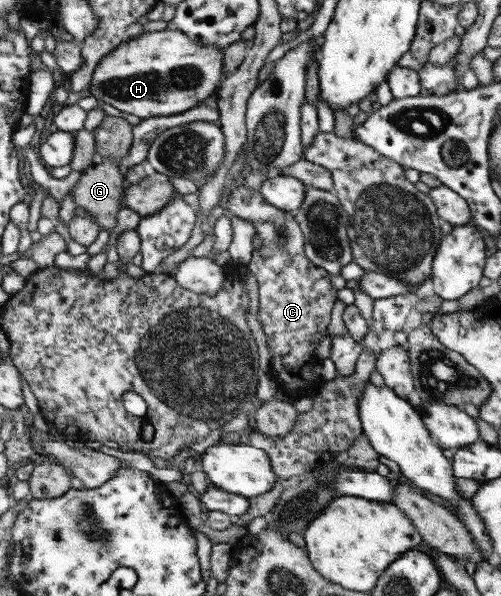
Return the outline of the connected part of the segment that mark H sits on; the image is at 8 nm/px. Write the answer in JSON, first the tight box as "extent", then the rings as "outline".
{"extent":[88,26,229,119],"outline":[[[171,26],[142,33],[101,59],[88,95],[141,119],[183,114],[221,92],[223,82],[229,78],[225,75],[226,53],[218,46],[193,42],[183,30]]]}

